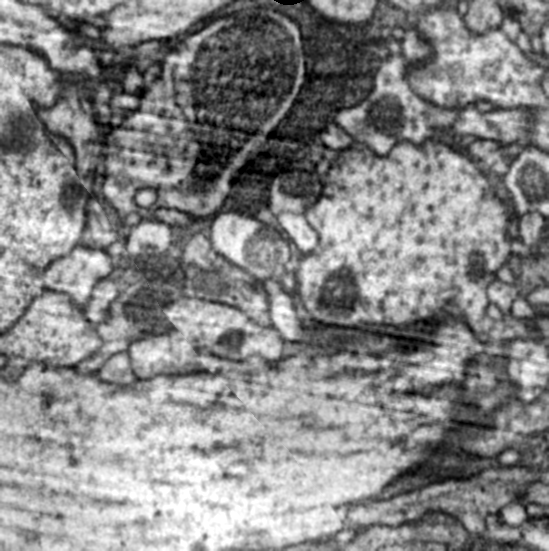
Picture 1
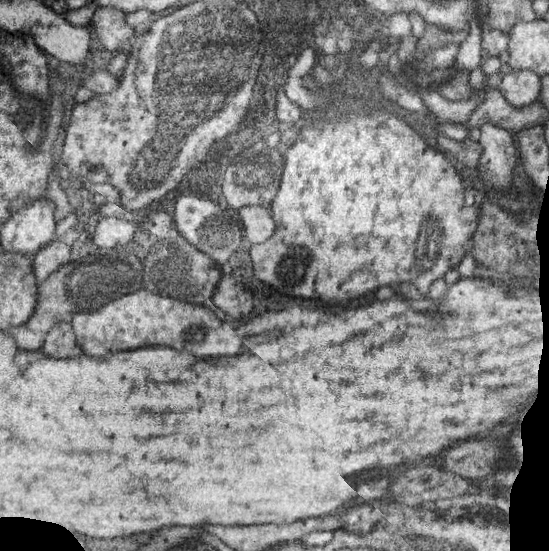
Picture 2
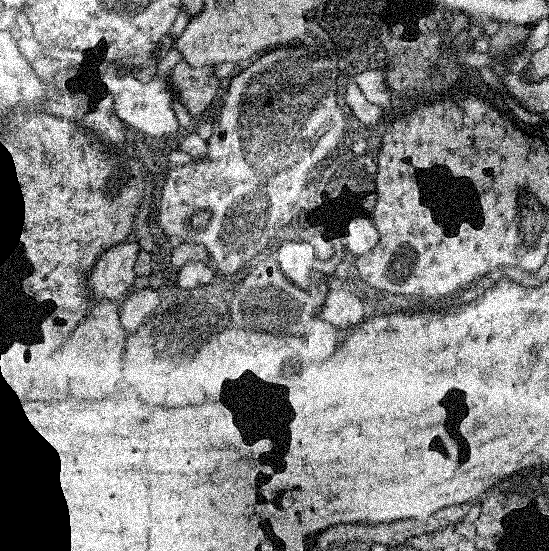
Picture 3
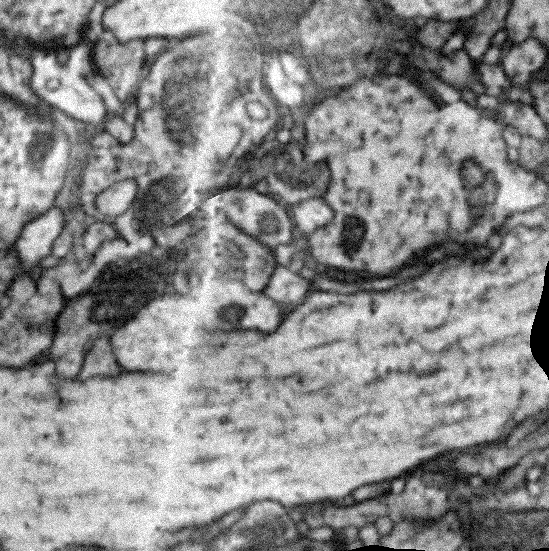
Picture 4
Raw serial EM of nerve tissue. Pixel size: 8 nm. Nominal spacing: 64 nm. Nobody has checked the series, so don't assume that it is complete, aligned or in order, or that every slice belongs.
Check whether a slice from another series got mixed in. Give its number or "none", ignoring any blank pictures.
none

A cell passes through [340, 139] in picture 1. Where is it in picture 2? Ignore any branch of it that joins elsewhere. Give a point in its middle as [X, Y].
[286, 111]

